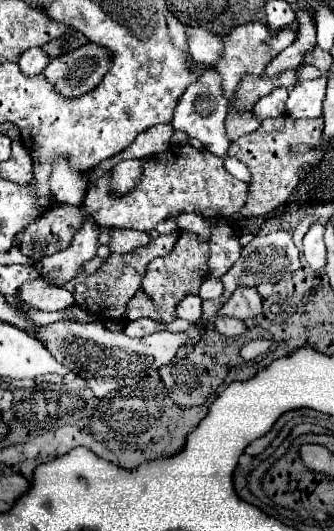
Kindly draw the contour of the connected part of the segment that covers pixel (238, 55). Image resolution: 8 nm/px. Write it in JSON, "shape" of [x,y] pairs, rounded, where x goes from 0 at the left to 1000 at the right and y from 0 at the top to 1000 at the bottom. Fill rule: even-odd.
{"shape":[[[743,43],[743,47],[719,47],[707,55],[695,55],[689,66],[671,70],[677,92],[665,104],[665,115],[653,122],[641,122],[653,130],[653,137],[665,141],[665,168],[671,168],[671,183],[689,190],[701,183],[707,160],[719,153],[719,145],[731,137],[760,137],[760,141],[784,141],[790,122],[802,119],[802,111],[814,111],[814,104],[832,104],[844,92],[856,92],[862,85],[874,85],[886,73],[886,62],[874,55],[838,55],[832,62],[814,62],[796,47],[784,43]]]}

